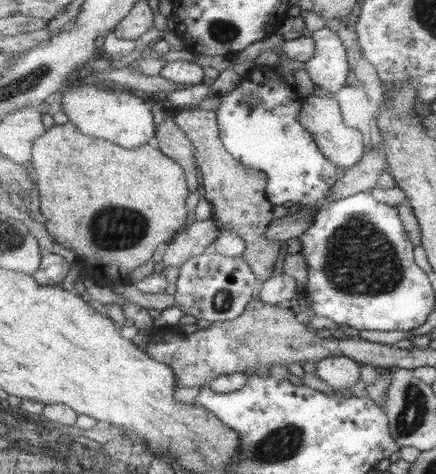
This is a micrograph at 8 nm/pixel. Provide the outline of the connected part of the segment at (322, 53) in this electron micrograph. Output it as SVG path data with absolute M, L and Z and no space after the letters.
M325 26L311 36L316 40L317 52L306 64L305 70L314 84L335 94L350 83L352 66L347 60L347 48L343 46L339 34Z

